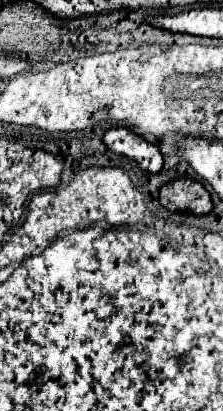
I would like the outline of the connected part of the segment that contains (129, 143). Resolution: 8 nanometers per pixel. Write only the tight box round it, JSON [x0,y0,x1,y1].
[103,128,163,174]

